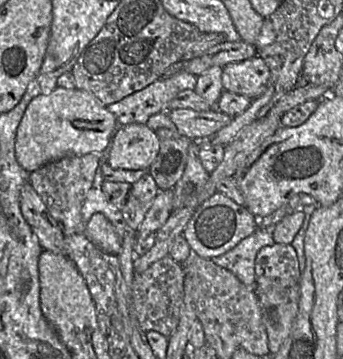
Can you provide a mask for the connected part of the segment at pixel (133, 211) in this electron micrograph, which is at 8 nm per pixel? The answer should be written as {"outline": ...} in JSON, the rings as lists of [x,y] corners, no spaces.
{"outline":[[[149,173],[131,185],[126,203],[121,209],[128,229],[138,231],[159,190]]]}

